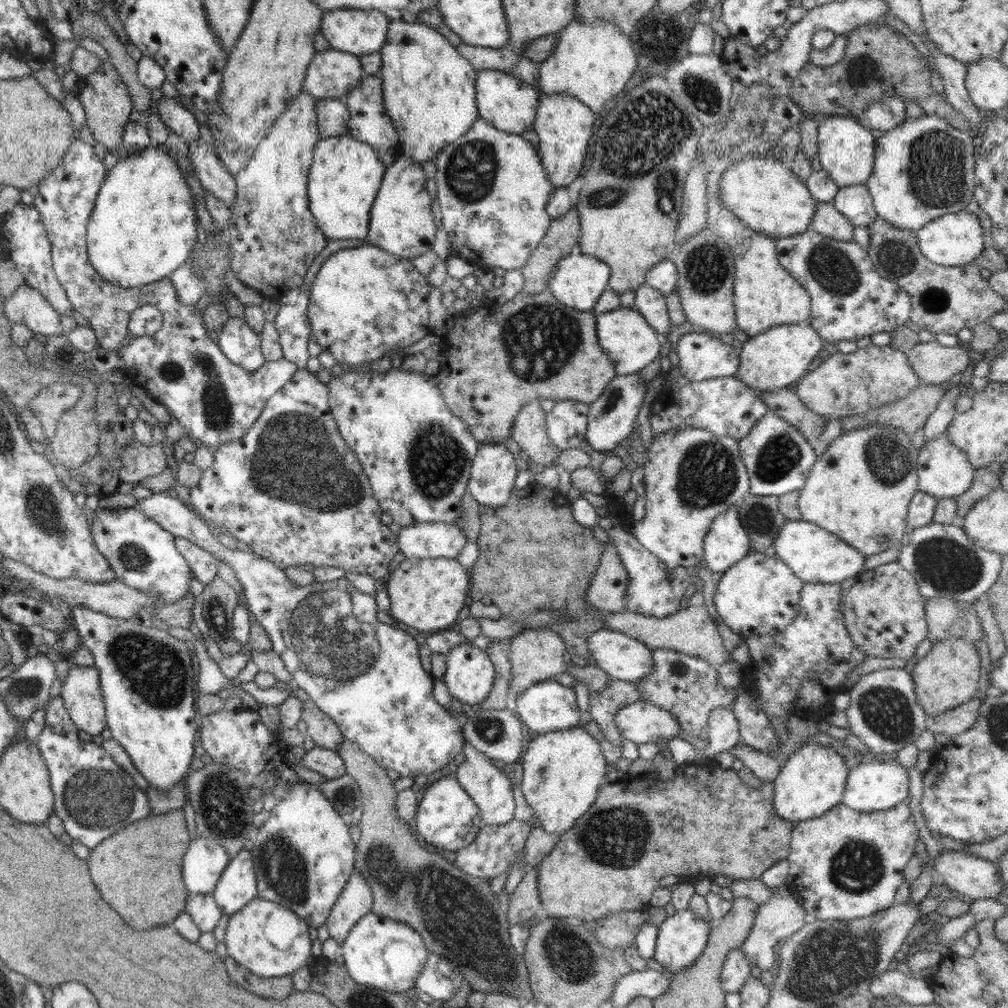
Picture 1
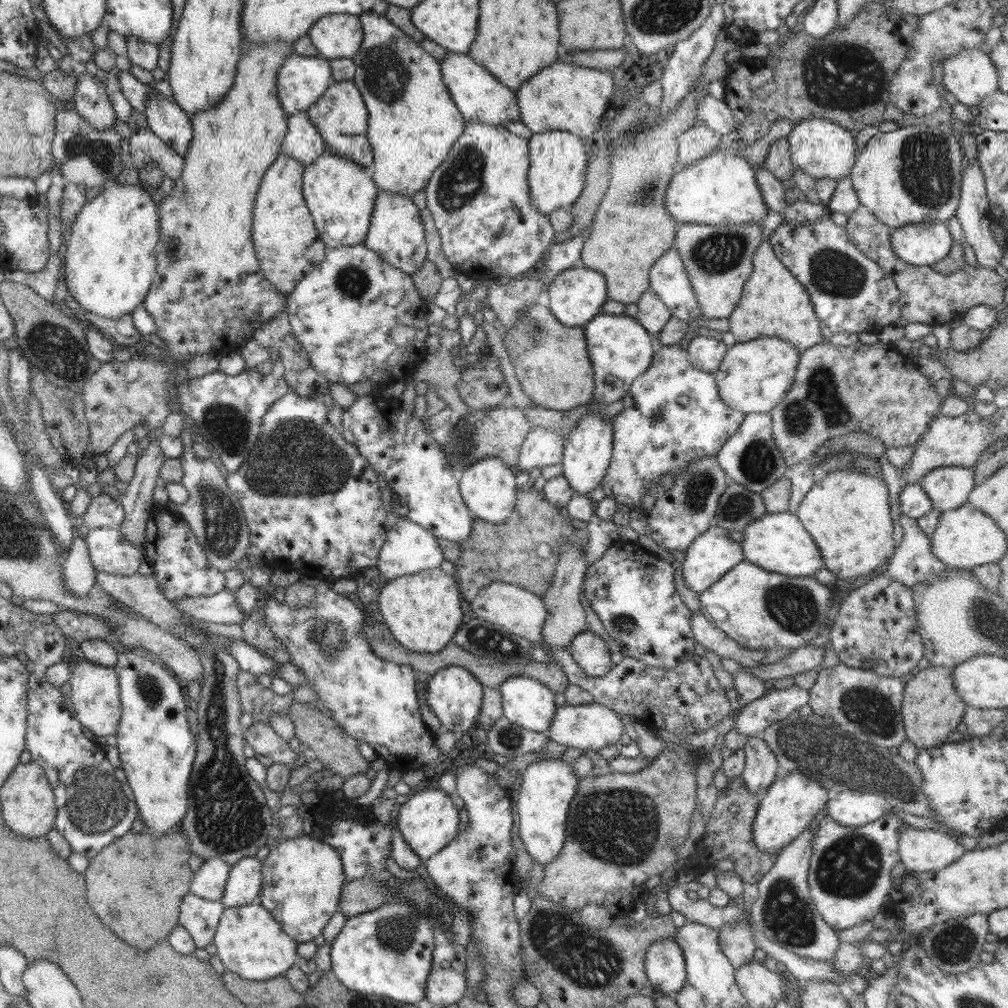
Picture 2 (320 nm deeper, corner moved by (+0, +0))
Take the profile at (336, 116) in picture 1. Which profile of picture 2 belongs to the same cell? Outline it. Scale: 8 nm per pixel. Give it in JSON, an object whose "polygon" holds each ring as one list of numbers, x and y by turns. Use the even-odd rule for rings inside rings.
{"polygon":[[306,112,288,118,288,130,281,146,281,152,293,156,302,166,308,166,322,153,328,152,329,145,319,135,314,123]]}

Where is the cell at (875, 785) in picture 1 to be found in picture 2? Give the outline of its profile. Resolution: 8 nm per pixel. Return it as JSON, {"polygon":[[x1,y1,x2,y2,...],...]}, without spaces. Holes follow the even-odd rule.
{"polygon":[[862,790,838,792,827,803,827,815,842,826,864,826,888,812,887,800,882,795]]}

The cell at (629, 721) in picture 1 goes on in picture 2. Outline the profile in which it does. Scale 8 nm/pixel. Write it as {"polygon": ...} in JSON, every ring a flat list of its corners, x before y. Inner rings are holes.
{"polygon":[[598,703,581,704,580,706,557,706,547,732,549,740,565,744,567,748,597,751,608,745,619,746,620,736,624,733,624,724,616,711]]}

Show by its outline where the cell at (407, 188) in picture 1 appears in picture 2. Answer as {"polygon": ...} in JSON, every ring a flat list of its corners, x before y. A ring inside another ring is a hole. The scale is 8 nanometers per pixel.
{"polygon":[[379,191,375,199,369,231,363,244,370,250,375,250,384,262,412,276,422,268,428,258,421,210,411,199,404,194]]}

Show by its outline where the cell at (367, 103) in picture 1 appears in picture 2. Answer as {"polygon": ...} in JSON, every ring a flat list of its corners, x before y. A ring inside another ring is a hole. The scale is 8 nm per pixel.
{"polygon":[[338,81,328,86,328,90,305,112,324,142,329,145,328,152,350,158,364,167,371,166,373,154,367,137,368,109,354,82]]}

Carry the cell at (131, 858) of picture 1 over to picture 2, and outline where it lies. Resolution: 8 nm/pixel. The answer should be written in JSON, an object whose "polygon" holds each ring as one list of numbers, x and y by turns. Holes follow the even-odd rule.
{"polygon":[[176,829,162,836,150,835,147,831,128,832,115,838,90,860,90,866,84,872,88,904,104,926,130,946,148,950,178,924,180,902,184,894,188,894,193,878,188,865,191,846,186,838],[156,864,158,870,150,870,156,868]]}

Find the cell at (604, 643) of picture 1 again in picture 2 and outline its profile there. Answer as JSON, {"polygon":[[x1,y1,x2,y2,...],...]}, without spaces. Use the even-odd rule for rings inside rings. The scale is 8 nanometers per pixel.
{"polygon":[[590,630,578,633,568,650,580,669,590,677,604,676,614,668,605,640]]}

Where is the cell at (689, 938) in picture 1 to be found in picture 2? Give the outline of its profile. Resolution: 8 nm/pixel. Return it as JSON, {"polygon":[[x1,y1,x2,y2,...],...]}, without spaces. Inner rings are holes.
{"polygon":[[674,938,651,944,645,956,644,973,650,982,650,991,675,994,684,986,687,975,685,958]]}

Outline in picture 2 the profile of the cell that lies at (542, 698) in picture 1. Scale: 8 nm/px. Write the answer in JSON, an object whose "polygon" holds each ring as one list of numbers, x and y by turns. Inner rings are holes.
{"polygon":[[512,676,512,678,508,678,506,682,502,683,498,689,503,698,503,716,510,722,528,730,547,734,557,707,554,702,553,690,544,686,544,683,524,676]]}

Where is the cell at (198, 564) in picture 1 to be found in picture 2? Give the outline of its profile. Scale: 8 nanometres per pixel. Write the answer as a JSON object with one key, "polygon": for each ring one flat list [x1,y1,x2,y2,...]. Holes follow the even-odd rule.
{"polygon":[[154,506,147,518,146,532,148,561,162,595,170,601,183,597,210,597,225,590,224,573,212,567,204,555,204,548,198,544,194,532,188,523,177,513,172,513,169,506]]}

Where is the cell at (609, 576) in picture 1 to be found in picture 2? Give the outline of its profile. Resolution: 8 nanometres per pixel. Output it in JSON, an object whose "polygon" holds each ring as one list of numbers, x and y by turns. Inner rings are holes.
{"polygon":[[492,583,482,590,469,606,478,618,486,619,492,624,501,626,504,630,522,636,526,640,542,646,542,629,546,616,546,605,538,594,519,588,516,584]]}

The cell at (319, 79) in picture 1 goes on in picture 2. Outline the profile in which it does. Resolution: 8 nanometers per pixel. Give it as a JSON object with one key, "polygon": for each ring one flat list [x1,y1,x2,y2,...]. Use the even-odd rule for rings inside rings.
{"polygon":[[290,54,278,72,276,85,288,117,310,108,335,83,330,59]]}

